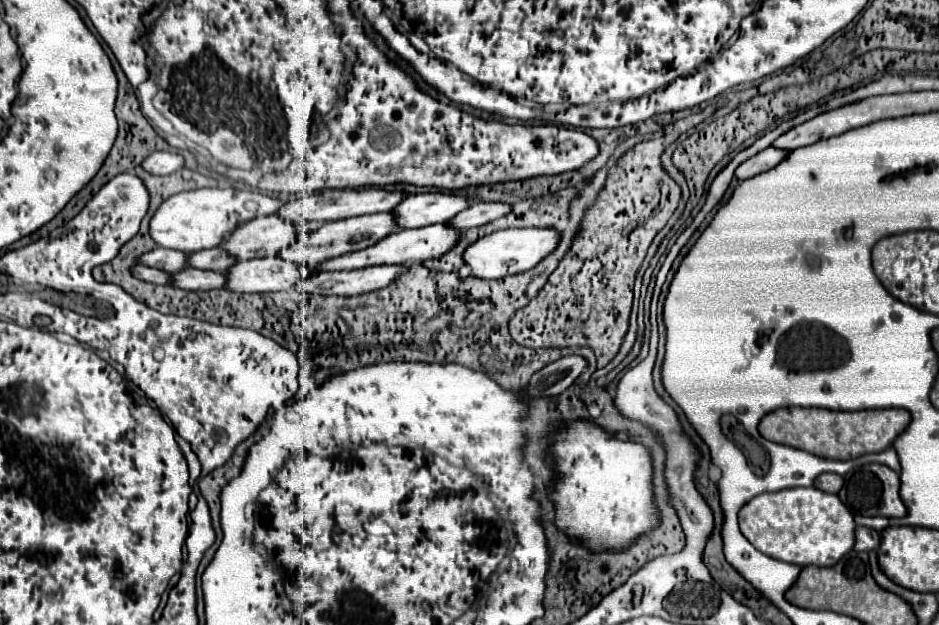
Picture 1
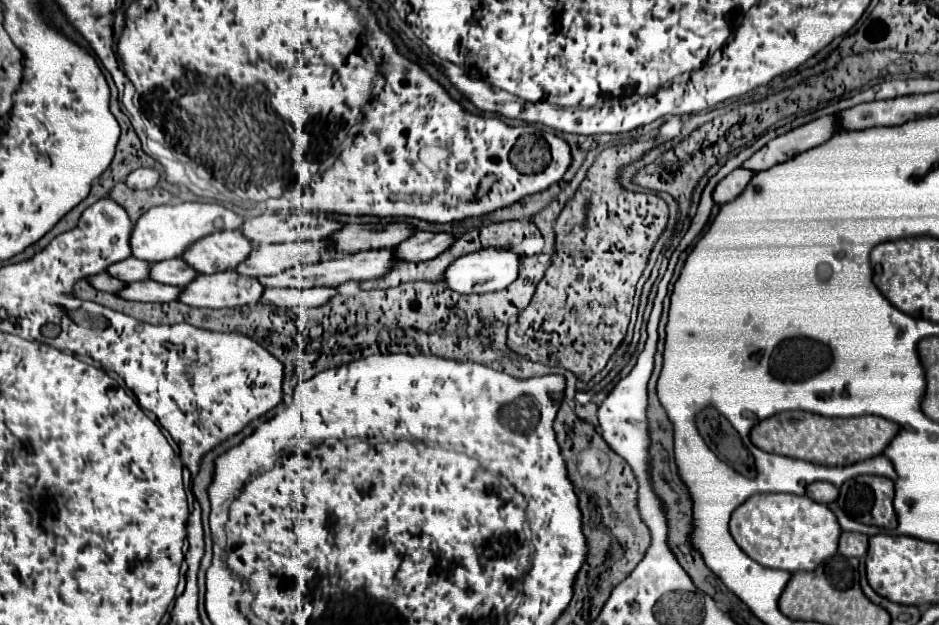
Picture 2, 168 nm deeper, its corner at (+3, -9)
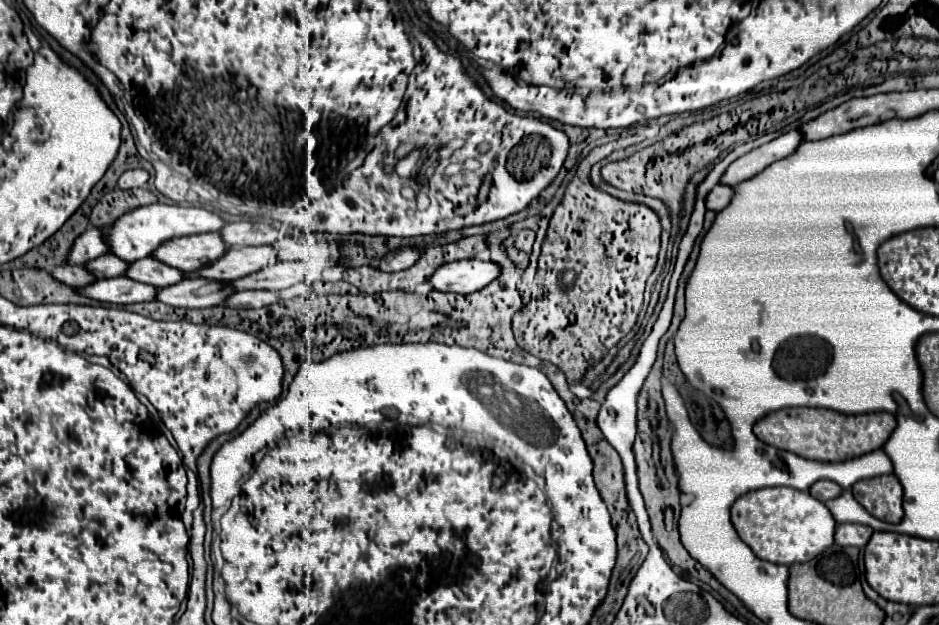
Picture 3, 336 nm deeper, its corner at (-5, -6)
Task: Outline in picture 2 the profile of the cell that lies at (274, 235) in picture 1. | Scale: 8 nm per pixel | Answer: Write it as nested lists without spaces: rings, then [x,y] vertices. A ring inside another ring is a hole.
[[[232,230],[200,238],[200,242],[190,246],[180,256],[180,260],[184,260],[200,274],[214,274],[232,270],[232,266],[238,266],[244,258],[248,258],[252,250],[254,244],[246,240],[238,230]]]

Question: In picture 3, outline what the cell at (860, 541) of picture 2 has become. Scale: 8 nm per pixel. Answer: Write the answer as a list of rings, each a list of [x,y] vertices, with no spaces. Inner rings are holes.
[[[846,523],[836,527],[836,543],[842,547],[858,547],[864,549],[866,543],[870,541],[874,529],[866,525],[856,525],[856,523]]]

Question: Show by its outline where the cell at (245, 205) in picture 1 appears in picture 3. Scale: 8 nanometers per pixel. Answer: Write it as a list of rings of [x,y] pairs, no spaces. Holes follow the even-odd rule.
[[[154,203],[148,207],[140,207],[140,211],[130,211],[124,215],[124,219],[118,219],[110,229],[106,229],[108,245],[112,247],[112,253],[118,255],[124,261],[138,261],[144,257],[154,255],[154,251],[176,237],[196,235],[196,233],[210,233],[220,231],[226,225],[226,221],[216,215],[214,211],[208,211],[204,207],[184,207],[184,205],[166,205],[166,203]]]

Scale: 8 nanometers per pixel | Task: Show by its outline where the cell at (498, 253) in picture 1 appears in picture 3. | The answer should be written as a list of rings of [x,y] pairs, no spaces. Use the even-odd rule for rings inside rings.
[[[462,259],[452,261],[436,269],[430,283],[438,291],[452,291],[452,293],[474,293],[490,285],[500,277],[500,265],[494,261],[480,261],[480,259]]]

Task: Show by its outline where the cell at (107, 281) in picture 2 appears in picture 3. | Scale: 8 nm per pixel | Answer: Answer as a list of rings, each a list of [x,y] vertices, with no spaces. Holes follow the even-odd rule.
[[[60,265],[52,271],[52,275],[72,287],[86,287],[96,281],[96,277],[86,267],[74,267],[74,265]]]

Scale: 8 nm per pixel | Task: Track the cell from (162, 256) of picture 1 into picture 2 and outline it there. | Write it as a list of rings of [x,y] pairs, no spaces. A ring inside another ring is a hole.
[[[134,256],[126,258],[126,260],[120,260],[120,262],[114,262],[108,270],[106,270],[112,278],[120,278],[122,282],[130,284],[130,282],[136,282],[136,280],[146,280],[148,278],[148,272],[150,272],[150,262],[144,262],[144,260],[136,260]]]

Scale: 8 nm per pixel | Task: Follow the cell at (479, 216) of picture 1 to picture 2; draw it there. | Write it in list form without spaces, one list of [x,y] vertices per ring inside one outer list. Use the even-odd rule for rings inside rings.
[[[416,232],[408,236],[404,242],[392,248],[394,260],[398,262],[424,262],[436,258],[454,242],[452,234],[432,234],[432,232]]]

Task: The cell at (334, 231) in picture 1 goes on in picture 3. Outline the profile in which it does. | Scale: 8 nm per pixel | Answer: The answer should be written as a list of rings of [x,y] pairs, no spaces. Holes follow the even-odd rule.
[[[228,245],[228,251],[224,257],[220,257],[212,267],[204,267],[204,269],[200,269],[200,273],[194,273],[194,275],[208,277],[208,279],[220,279],[226,283],[226,281],[236,281],[240,277],[252,275],[252,273],[268,267],[274,259],[276,259],[276,249],[272,245],[246,245],[246,247],[230,247]]]

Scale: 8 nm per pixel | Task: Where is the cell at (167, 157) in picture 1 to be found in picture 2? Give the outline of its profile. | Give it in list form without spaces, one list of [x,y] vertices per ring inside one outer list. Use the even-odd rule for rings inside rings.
[[[138,168],[126,176],[126,186],[134,190],[148,190],[154,188],[158,182],[158,172],[152,168]]]

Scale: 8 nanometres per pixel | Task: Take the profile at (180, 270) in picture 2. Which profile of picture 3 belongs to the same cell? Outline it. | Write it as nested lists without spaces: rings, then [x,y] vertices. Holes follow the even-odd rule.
[[[148,257],[148,259],[140,259],[136,263],[130,263],[126,277],[136,279],[140,283],[150,283],[154,287],[168,287],[174,283],[180,283],[184,279],[184,273],[176,267],[164,265],[162,261],[158,261],[154,257]]]

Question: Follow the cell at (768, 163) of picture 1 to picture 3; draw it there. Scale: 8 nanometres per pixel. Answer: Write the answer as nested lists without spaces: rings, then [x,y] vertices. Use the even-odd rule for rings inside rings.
[[[716,185],[706,201],[706,207],[712,211],[722,211],[732,201],[732,187],[730,185]]]

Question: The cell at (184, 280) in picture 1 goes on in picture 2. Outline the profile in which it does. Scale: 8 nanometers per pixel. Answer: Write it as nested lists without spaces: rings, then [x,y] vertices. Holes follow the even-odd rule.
[[[140,280],[126,284],[124,290],[116,292],[116,296],[124,300],[136,300],[136,302],[172,302],[180,294],[180,288],[176,286],[160,286],[160,282],[154,280]]]

